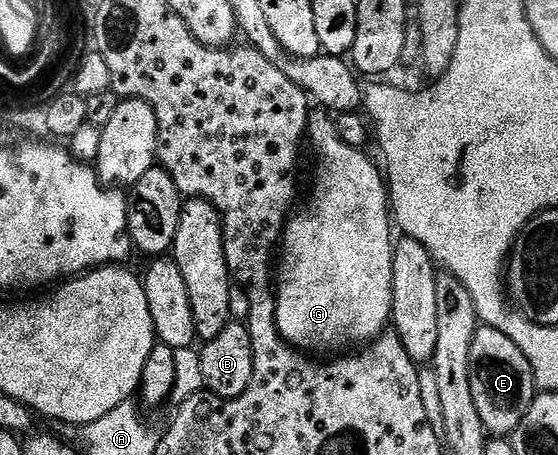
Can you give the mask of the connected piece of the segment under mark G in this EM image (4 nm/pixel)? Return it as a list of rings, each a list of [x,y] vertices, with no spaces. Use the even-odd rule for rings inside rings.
[[[311,113],[308,127],[308,142],[314,145],[314,154],[318,157],[318,163],[314,166],[310,203],[287,221],[280,239],[282,259],[276,262],[276,294],[279,298],[276,320],[283,330],[283,340],[294,349],[314,356],[334,356],[359,344],[373,342],[390,322],[394,259],[394,242],[390,238],[392,207],[388,182],[379,163],[374,163],[365,154],[365,149],[344,144],[344,140],[338,138],[334,118],[329,113],[319,113]]]

